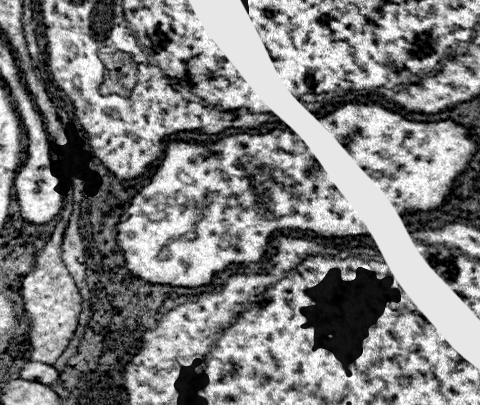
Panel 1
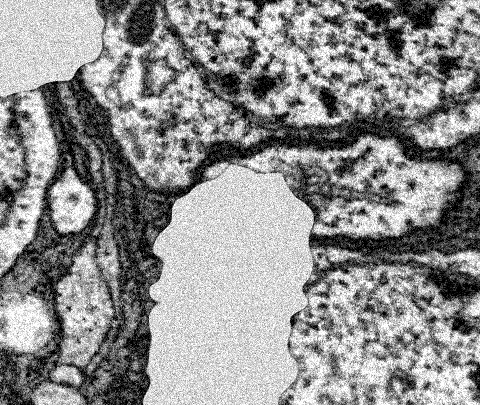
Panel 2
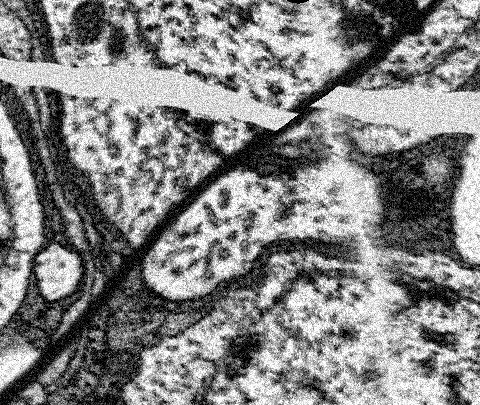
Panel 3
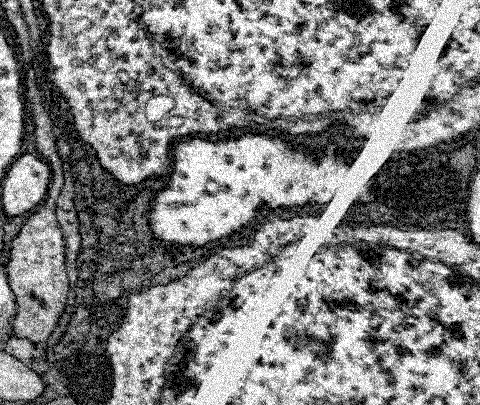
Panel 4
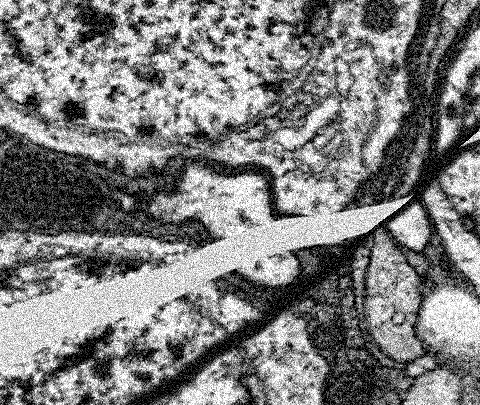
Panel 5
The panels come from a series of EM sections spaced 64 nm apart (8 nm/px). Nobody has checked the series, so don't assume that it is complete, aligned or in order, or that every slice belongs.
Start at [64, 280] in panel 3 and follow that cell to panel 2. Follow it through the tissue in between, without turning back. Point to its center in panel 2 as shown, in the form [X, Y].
[71, 203]

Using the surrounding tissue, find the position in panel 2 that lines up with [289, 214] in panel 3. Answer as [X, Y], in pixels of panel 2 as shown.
[323, 206]

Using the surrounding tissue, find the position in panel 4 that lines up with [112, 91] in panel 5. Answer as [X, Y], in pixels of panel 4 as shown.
[338, 77]

